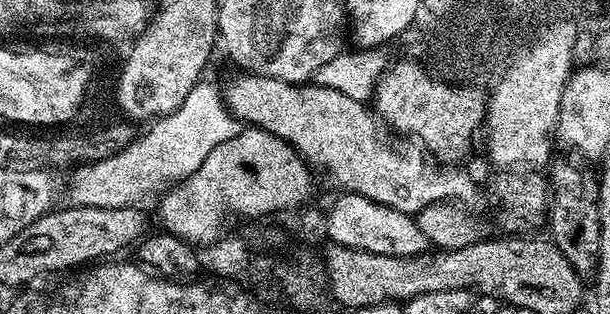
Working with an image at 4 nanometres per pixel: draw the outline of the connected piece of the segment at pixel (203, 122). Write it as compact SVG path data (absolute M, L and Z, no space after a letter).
M203 79L195 84L184 98L183 105L169 115L160 116L150 127L151 131L134 138L127 146L107 158L94 160L90 165L78 166L74 173L70 202L76 207L125 208L140 204L151 193L160 192L172 183L183 181L201 167L212 149L223 141L230 140L243 130L240 120L230 114L224 104L220 88Z

